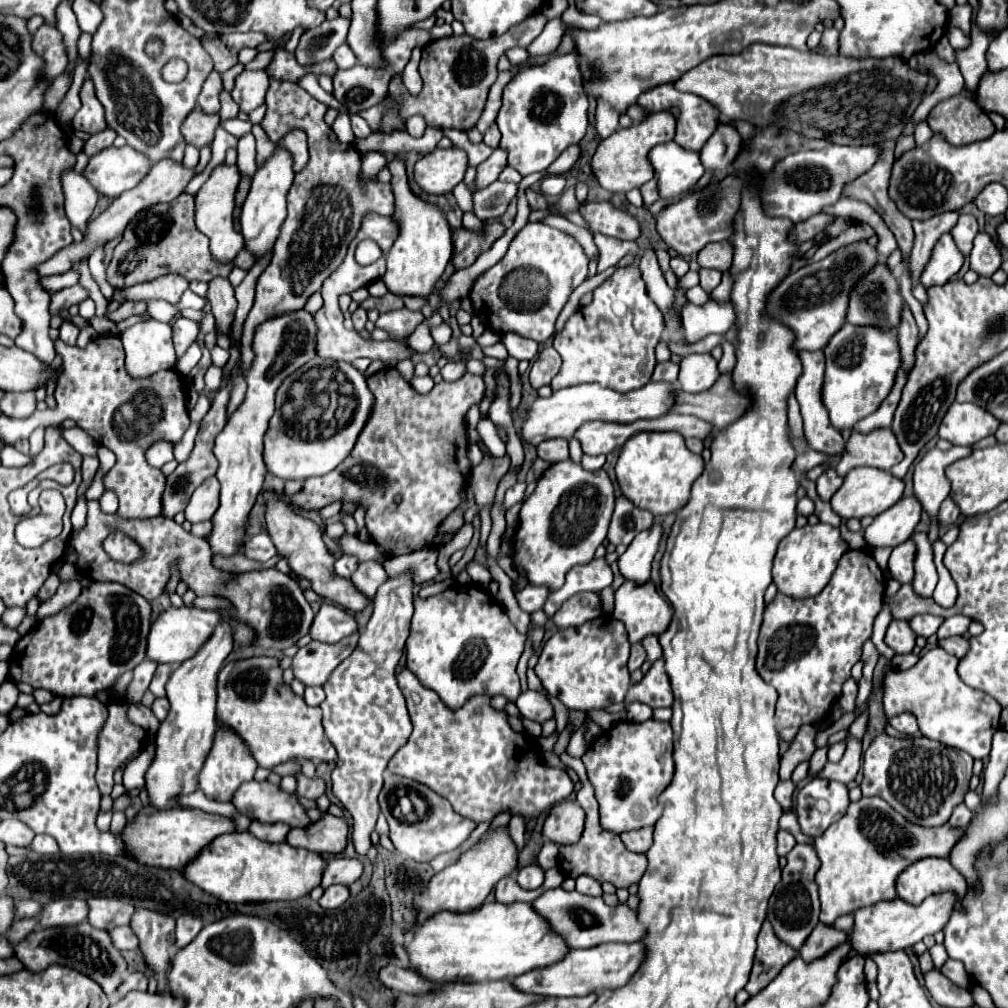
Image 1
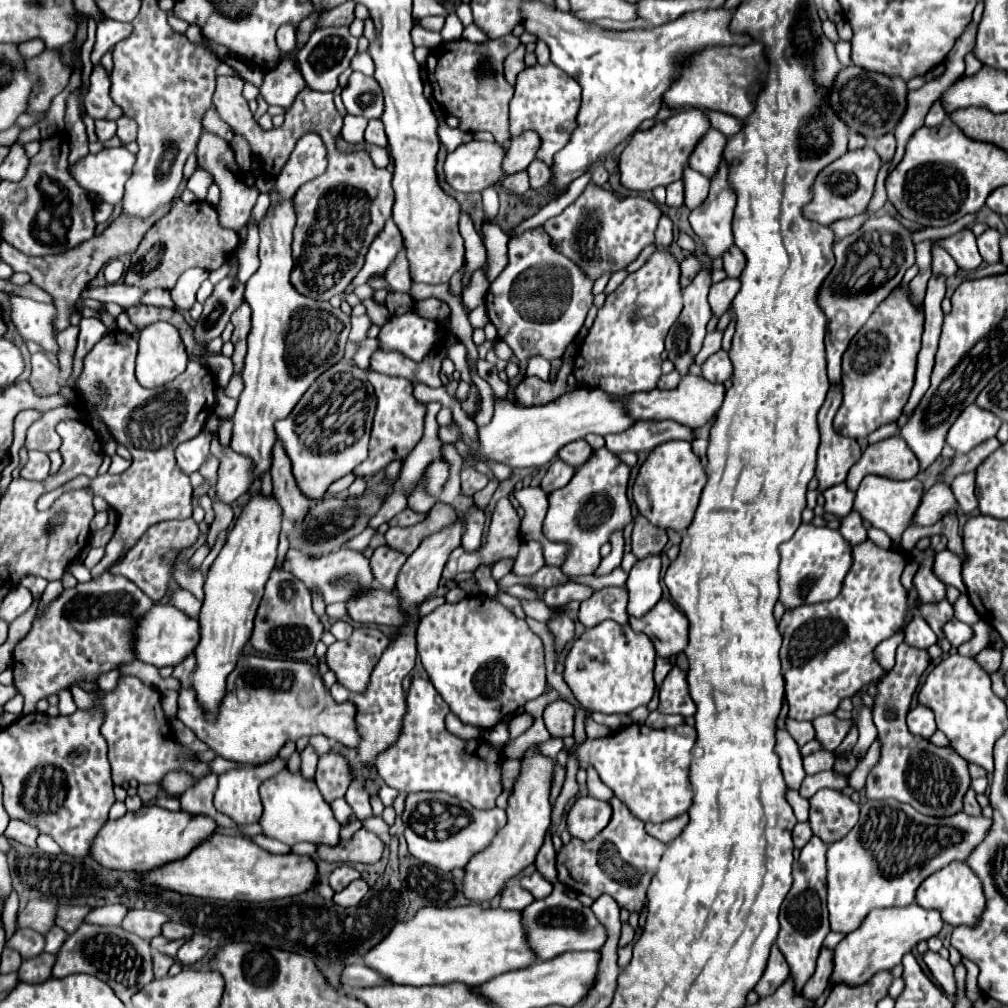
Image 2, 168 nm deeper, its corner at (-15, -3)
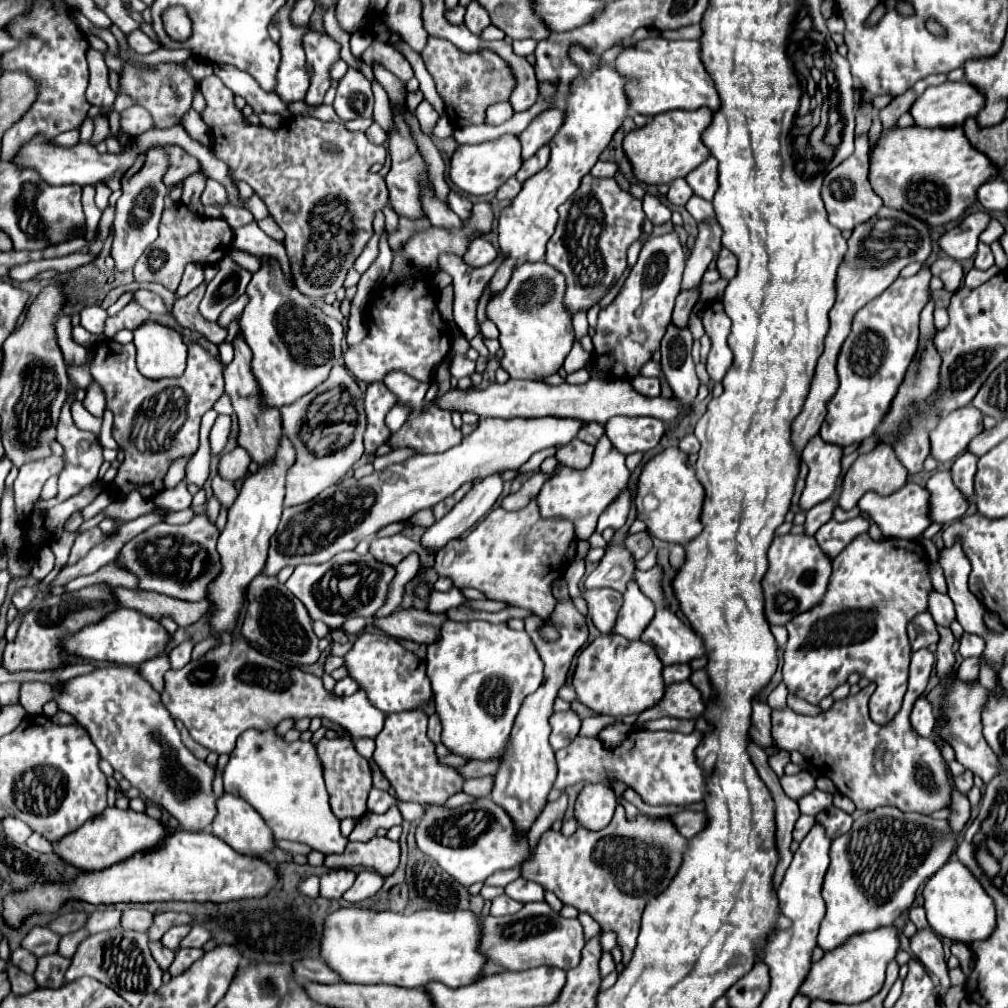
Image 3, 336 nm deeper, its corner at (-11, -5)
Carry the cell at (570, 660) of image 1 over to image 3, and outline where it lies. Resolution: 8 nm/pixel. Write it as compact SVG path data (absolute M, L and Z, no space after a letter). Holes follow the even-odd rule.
M600 635L578 655L578 663L572 675L572 687L578 701L590 707L598 715L624 717L632 713L642 713L652 707L664 695L662 681L662 661L658 659L654 647L644 641L620 639L620 635Z

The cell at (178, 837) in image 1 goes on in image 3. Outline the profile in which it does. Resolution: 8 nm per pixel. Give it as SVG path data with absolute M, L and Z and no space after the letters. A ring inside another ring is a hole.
M108 807L102 815L84 823L78 831L72 831L70 835L66 835L58 843L54 843L54 849L64 861L68 861L84 871L102 871L140 851L156 849L168 835L170 835L168 827L162 821L158 821L146 813Z

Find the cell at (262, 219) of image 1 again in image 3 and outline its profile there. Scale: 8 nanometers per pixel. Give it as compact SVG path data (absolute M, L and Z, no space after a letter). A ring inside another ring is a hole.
M268 257L260 271L252 275L248 287L248 305L244 309L244 315L240 319L240 331L246 337L246 343L250 345L254 357L252 357L252 373L256 377L256 383L260 387L260 397L264 407L284 407L292 405L296 399L318 387L330 373L334 359L340 361L342 357L342 339L344 339L344 327L334 317L326 315L320 307L314 307L314 301L302 295L298 289L294 289L278 263L276 257Z

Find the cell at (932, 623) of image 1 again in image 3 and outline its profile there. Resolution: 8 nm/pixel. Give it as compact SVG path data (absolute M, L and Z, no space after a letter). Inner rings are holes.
M964 633L960 639L960 649L958 653L962 657L978 657L984 651L984 639L980 639L978 635L968 635Z

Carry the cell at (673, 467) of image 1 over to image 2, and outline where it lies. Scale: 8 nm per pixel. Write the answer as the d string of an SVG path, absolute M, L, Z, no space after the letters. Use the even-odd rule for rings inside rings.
M668 441L656 447L644 465L634 483L634 503L642 517L646 517L652 525L662 529L684 531L694 519L694 511L700 501L700 493L706 485L706 473L700 459L692 453L688 441Z

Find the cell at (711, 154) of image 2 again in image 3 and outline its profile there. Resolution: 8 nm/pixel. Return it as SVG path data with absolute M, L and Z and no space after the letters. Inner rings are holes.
M712 155L700 163L700 167L696 171L690 171L686 177L688 185L692 187L692 191L706 199L706 201L712 201L714 199L714 193L718 189L718 171L716 171L716 159L712 159Z

